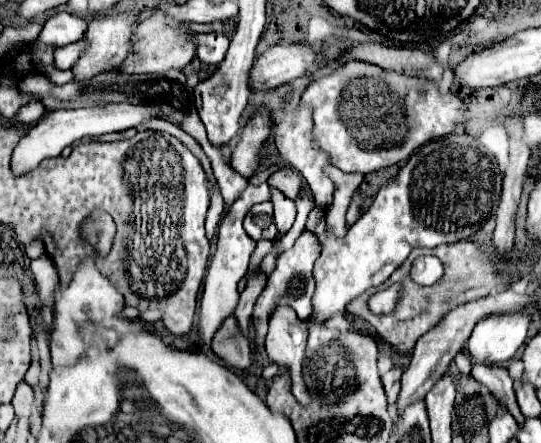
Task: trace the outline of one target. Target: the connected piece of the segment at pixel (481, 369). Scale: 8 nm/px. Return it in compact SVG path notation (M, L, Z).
M473 364L471 366L471 376L487 386L493 396L501 402L507 404L507 410L515 416L515 420L521 424L523 414L519 412L519 406L515 404L515 392L513 392L513 380L509 378L507 370L497 364Z

